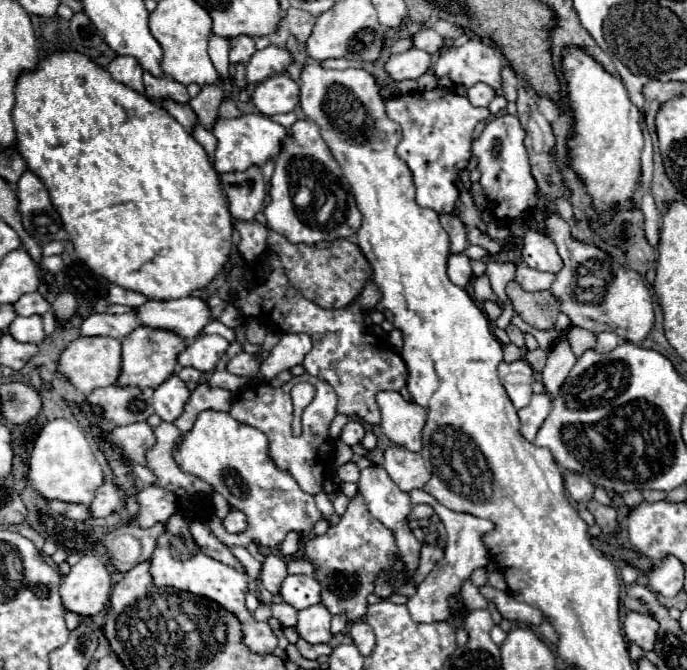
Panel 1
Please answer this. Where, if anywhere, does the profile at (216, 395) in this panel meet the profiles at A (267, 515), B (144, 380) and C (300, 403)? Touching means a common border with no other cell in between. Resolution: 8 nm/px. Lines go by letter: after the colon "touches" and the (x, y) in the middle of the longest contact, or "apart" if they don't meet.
A: touches (201, 412)
B: apart
C: apart

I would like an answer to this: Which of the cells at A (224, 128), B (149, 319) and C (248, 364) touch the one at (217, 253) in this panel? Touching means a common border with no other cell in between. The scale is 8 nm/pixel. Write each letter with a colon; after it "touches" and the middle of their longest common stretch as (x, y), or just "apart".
A: touches (215, 170)
B: touches (168, 299)
C: apart

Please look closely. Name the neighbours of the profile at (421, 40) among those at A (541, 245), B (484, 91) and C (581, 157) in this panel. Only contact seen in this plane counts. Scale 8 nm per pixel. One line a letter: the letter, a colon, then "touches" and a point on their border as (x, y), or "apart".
A: apart
B: apart
C: apart

